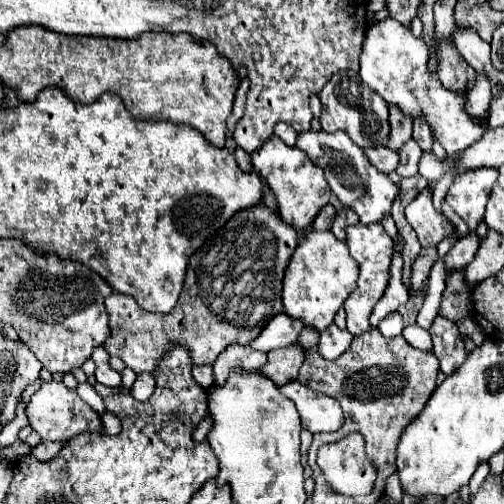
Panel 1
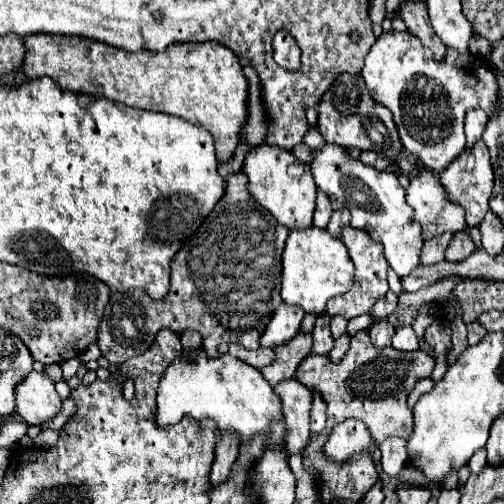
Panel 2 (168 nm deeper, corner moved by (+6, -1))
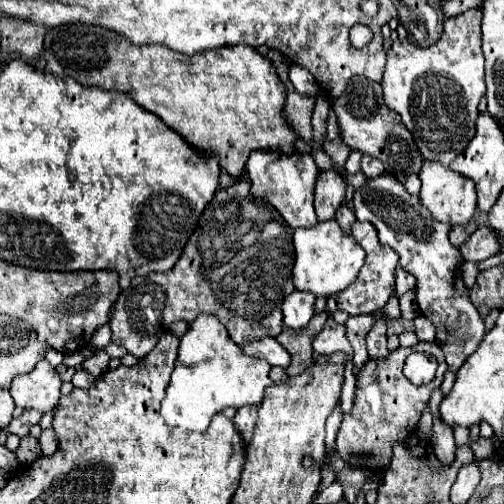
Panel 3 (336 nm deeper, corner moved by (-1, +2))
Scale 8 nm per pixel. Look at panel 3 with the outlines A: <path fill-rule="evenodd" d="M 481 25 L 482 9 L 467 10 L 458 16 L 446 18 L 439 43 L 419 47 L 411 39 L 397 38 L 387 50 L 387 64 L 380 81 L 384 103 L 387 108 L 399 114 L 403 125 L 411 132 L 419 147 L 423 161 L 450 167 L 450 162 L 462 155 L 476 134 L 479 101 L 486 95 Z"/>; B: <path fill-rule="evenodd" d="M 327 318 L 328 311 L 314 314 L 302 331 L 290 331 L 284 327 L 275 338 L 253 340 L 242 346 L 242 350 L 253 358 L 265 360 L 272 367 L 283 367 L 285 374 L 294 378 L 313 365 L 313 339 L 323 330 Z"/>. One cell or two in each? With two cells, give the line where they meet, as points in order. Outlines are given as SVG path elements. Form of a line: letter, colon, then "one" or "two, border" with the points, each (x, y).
A: one
B: two, border (275, 338), (289, 354), (289, 361), (285, 368)

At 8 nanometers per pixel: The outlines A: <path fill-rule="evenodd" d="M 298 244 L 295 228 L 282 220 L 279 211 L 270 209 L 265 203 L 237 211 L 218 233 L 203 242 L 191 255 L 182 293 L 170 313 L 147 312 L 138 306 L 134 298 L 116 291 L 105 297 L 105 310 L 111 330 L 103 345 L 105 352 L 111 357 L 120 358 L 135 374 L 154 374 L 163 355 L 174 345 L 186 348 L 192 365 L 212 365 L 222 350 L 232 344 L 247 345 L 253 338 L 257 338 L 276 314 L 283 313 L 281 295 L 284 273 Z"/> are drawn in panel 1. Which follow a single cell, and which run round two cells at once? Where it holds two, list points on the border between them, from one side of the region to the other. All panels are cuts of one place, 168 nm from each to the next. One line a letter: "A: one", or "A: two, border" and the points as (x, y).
A: one

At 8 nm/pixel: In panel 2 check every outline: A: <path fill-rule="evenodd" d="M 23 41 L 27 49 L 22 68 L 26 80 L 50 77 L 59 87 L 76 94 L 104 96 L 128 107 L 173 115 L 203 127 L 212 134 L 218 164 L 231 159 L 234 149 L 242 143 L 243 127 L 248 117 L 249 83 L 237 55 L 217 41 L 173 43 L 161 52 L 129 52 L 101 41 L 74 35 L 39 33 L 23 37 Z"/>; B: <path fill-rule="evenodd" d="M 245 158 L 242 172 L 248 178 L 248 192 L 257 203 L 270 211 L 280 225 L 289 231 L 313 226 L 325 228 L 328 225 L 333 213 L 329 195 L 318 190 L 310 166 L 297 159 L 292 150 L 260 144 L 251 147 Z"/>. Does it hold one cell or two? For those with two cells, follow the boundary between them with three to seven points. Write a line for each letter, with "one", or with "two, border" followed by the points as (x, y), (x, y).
A: one
B: two, border (318, 190), (312, 213), (313, 225)

